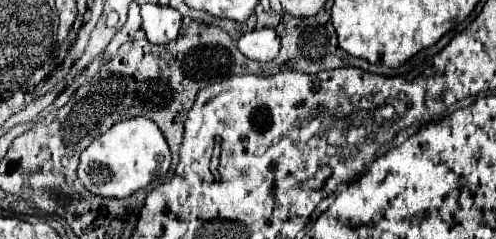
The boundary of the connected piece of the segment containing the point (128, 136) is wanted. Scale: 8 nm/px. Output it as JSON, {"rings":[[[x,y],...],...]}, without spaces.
{"rings":[[[135,117],[113,125],[81,153],[77,177],[85,189],[97,197],[123,199],[139,189],[145,189],[157,177],[167,175],[169,165],[171,153],[161,129],[145,117]]]}

